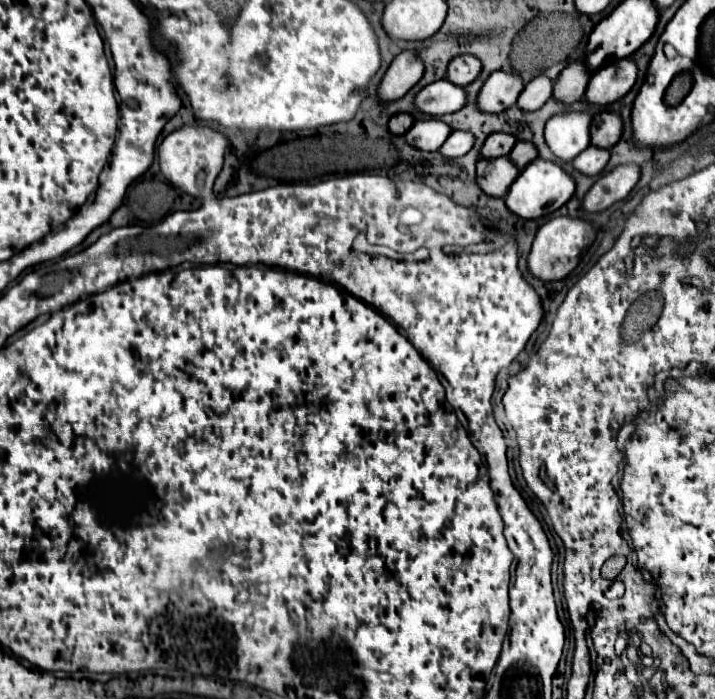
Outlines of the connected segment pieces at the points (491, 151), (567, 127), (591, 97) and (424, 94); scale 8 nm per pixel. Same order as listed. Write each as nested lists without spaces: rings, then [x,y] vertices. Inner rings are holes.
[[[492,133],[488,135],[484,147],[482,147],[482,157],[492,159],[492,157],[504,157],[512,151],[516,143],[516,137],[510,133]]]
[[[564,109],[546,123],[546,143],[552,153],[564,161],[572,161],[590,145],[592,115],[586,111]]]
[[[632,57],[618,59],[616,63],[610,63],[592,73],[586,89],[586,99],[598,105],[614,103],[632,89],[632,85],[636,83],[636,75],[638,65]]]
[[[448,79],[426,85],[416,95],[416,107],[432,117],[460,111],[468,101],[468,93],[462,85],[450,83]]]

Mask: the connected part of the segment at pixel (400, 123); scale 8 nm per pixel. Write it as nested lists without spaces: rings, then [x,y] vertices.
[[[398,113],[398,115],[392,115],[388,127],[394,135],[404,135],[414,123],[414,117],[410,113]]]

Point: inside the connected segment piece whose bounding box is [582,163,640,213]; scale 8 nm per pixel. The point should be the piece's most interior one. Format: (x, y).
(613, 186)

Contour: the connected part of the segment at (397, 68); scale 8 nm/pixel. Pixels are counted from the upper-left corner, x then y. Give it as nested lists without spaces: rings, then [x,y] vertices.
[[[402,51],[394,57],[392,65],[388,67],[378,95],[382,101],[396,101],[404,97],[424,75],[424,61],[418,57],[416,51]]]

